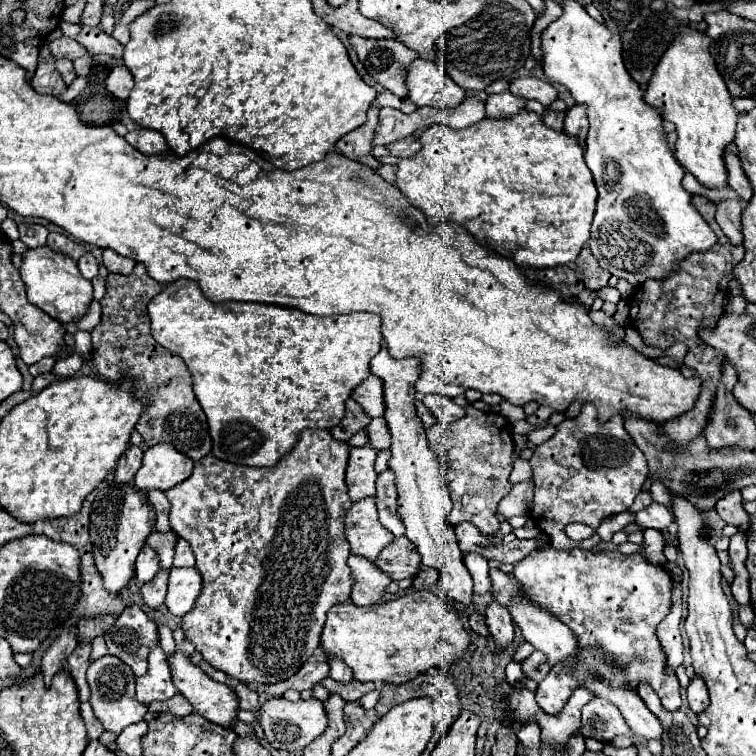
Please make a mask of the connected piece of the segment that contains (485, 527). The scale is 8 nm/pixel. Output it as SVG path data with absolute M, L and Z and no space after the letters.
M474 405L466 407L466 415L452 423L434 423L426 429L428 445L438 455L442 467L442 479L450 491L452 509L448 513L448 523L468 522L475 525L483 534L495 535L500 522L497 509L500 499L512 489L508 477L512 471L512 435L506 417L496 413L482 413Z

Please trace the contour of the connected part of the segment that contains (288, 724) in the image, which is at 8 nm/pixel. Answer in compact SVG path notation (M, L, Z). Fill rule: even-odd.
M272 697L268 701L264 701L260 705L258 711L258 721L264 729L264 735L268 739L268 743L274 749L280 751L288 751L288 753L296 753L300 749L304 749L306 745L310 745L318 735L324 733L324 729L328 727L328 717L324 711L322 701L316 699L300 699L300 701L288 701L284 697Z

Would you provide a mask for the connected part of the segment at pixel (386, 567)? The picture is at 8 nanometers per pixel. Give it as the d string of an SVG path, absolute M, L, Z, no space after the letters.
M396 537L382 549L380 557L376 559L376 567L392 581L400 581L404 577L416 575L416 571L420 569L420 555L406 537Z

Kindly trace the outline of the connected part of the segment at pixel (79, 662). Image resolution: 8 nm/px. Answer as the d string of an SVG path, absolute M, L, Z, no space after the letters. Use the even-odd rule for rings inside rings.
M78 643L76 651L72 651L72 655L66 659L66 669L70 671L72 679L76 681L76 687L78 687L78 693L80 693L80 701L88 701L90 699L90 687L88 687L88 681L86 681L86 669L90 665L90 659L88 659L88 653L92 651L92 645L90 643Z

